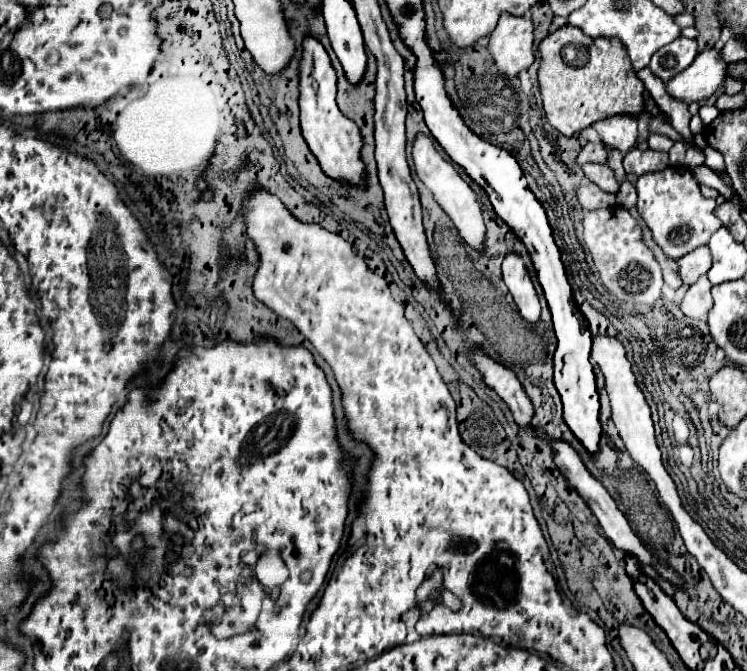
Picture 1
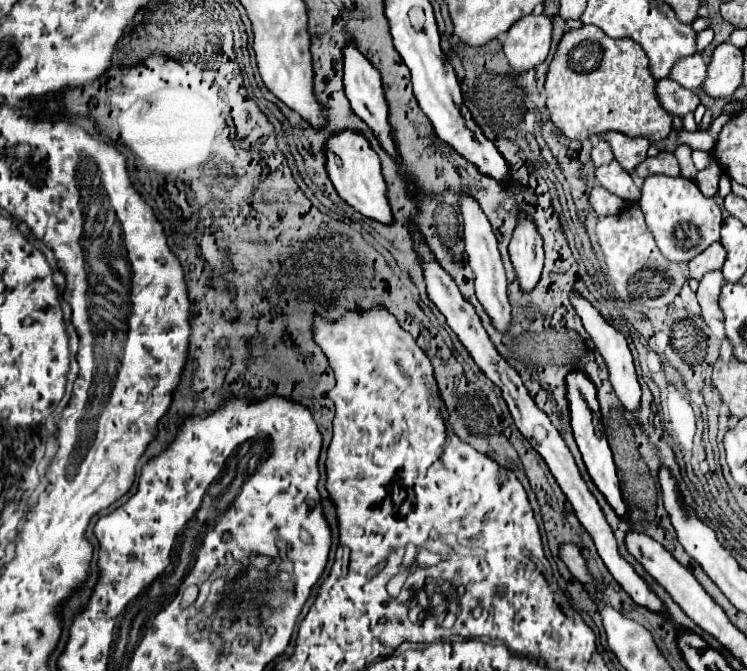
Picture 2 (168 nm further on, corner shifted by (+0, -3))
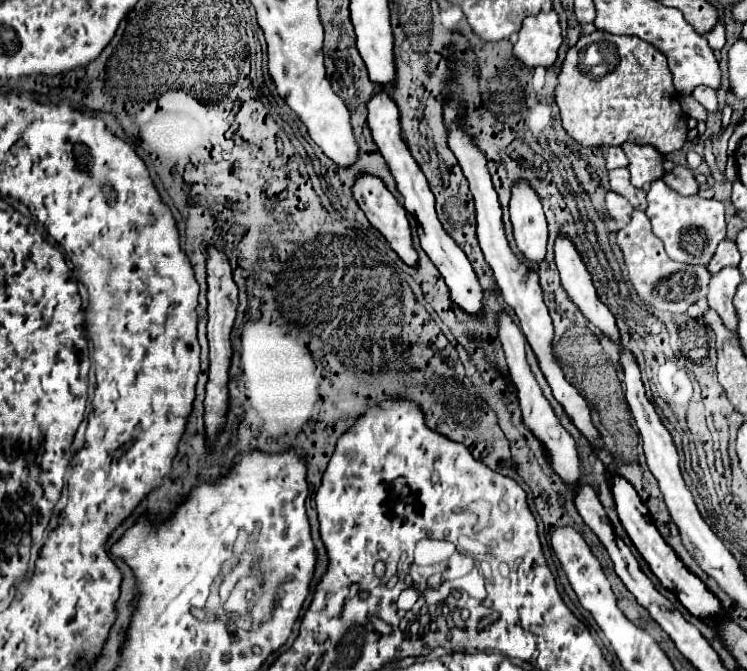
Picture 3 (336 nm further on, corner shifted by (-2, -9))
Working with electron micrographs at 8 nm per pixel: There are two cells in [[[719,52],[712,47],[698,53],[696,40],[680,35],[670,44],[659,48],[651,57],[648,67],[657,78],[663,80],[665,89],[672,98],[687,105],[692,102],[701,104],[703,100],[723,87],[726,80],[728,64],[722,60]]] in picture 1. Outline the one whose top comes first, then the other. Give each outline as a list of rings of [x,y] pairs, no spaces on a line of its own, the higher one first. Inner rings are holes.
[[[680,35],[670,44],[659,48],[651,57],[648,67],[657,78],[666,82],[688,68],[697,54],[696,40]]]
[[[712,47],[698,53],[688,68],[664,82],[670,96],[687,105],[692,102],[701,104],[723,87],[728,64],[719,52]]]

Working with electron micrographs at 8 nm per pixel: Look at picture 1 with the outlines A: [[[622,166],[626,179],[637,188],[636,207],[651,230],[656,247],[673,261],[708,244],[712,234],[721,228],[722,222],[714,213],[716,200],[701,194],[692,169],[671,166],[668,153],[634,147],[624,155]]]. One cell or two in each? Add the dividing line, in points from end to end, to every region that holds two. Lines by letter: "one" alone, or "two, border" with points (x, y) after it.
A: two, border (669, 165), (661, 170), (643, 173), (634, 184)

